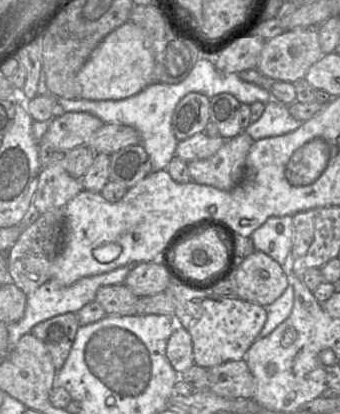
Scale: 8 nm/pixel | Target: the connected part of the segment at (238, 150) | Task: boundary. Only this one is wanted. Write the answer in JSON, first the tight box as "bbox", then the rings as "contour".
{"bbox":[187,132,254,191],"contour":[[[244,132],[225,140],[211,157],[187,162],[191,181],[230,191],[242,180],[248,152],[254,140]]]}

